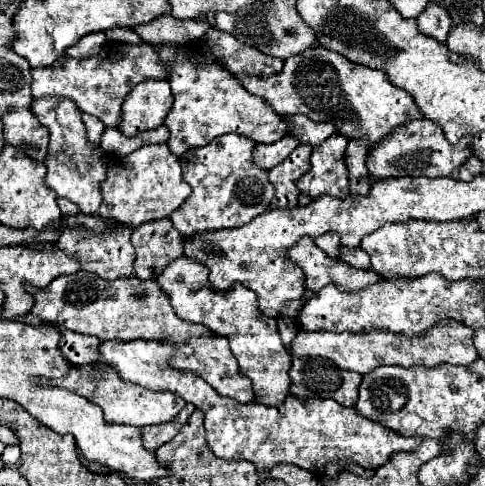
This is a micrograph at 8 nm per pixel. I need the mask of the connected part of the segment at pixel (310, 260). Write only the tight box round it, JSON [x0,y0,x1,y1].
[288,237,380,291]

